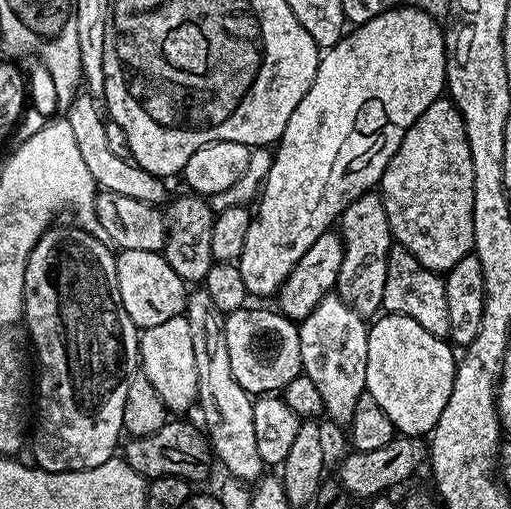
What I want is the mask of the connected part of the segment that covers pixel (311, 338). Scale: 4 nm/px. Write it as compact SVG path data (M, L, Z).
M330 293L323 297L323 301L319 301L319 305L315 305L315 309L311 309L307 318L300 320L297 332L301 369L319 389L324 414L333 423L349 424L359 397L366 394L369 336L366 320L355 309L348 307L337 294Z

